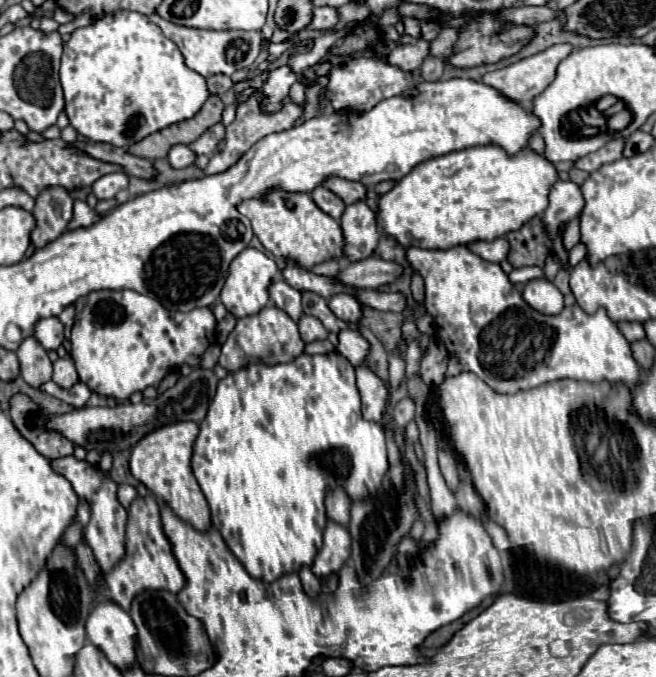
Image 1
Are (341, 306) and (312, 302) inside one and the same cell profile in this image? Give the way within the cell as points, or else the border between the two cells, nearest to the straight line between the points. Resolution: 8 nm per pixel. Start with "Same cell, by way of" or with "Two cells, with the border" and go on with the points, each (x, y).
Two cells, with the border (329, 300), (328, 307), (330, 307), (332, 313), (334, 313), (334, 315), (339, 320), (345, 321), (346, 323), (360, 323)

